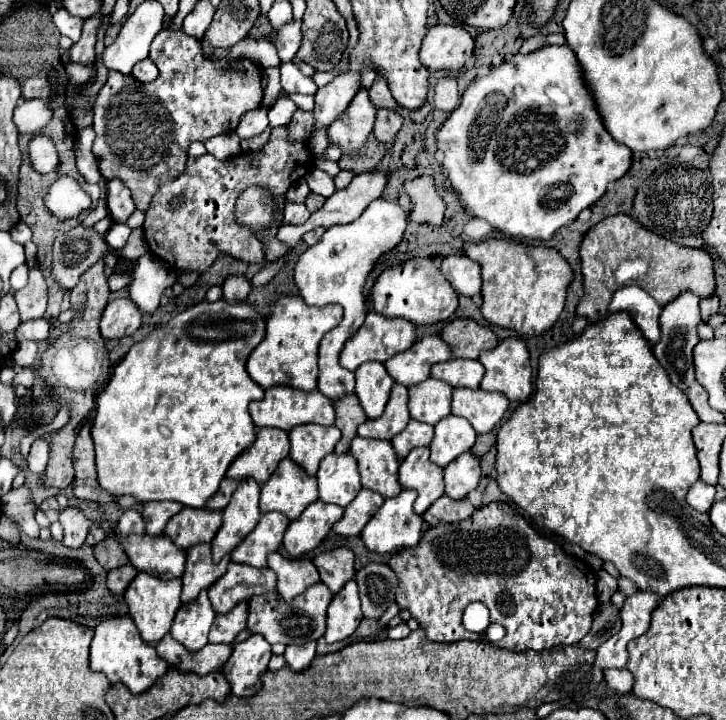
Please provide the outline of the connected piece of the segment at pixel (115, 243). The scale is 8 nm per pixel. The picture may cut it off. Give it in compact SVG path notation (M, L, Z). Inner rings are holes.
M112 223L110 231L106 233L106 243L112 247L112 249L120 249L126 245L126 239L130 235L130 227L124 225L124 223Z

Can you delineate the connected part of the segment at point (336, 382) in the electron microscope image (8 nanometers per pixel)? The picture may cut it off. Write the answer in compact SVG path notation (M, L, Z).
M384 199L372 201L364 213L346 225L334 225L330 227L322 239L308 247L294 269L294 281L300 289L300 297L308 305L328 305L338 303L344 307L344 319L342 323L328 333L328 337L320 343L320 375L318 375L318 389L330 397L332 401L342 399L346 395L354 393L354 373L338 365L338 355L348 337L362 325L366 315L366 301L362 295L362 287L366 281L366 275L372 271L378 257L386 251L390 251L394 245L402 241L402 233L406 229L406 213L396 203L388 203Z

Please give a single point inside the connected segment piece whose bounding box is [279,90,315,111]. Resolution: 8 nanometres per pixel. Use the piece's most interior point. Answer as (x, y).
(305, 102)

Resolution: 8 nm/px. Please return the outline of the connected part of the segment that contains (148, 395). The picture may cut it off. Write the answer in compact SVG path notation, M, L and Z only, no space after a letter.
M220 299L216 303L204 301L204 303L198 303L198 305L190 307L190 309L186 309L184 313L176 315L174 321L156 327L146 339L142 339L140 343L132 345L130 351L126 353L126 357L114 367L110 381L96 395L96 417L94 417L94 425L92 425L92 441L94 441L94 447L96 447L96 469L98 469L98 483L100 483L100 487L104 491L108 491L110 495L116 495L116 497L130 495L138 503L168 499L168 501L176 501L180 505L194 507L194 509L206 507L208 499L214 497L214 493L218 491L218 485L220 485L228 465L244 449L248 449L248 445L254 443L256 425L252 423L252 417L248 413L248 405L254 399L262 399L264 397L264 389L248 377L248 373L246 373L246 359L248 359L250 351L262 341L262 337L264 337L264 317L260 313L256 313L246 303L230 305L224 299Z

